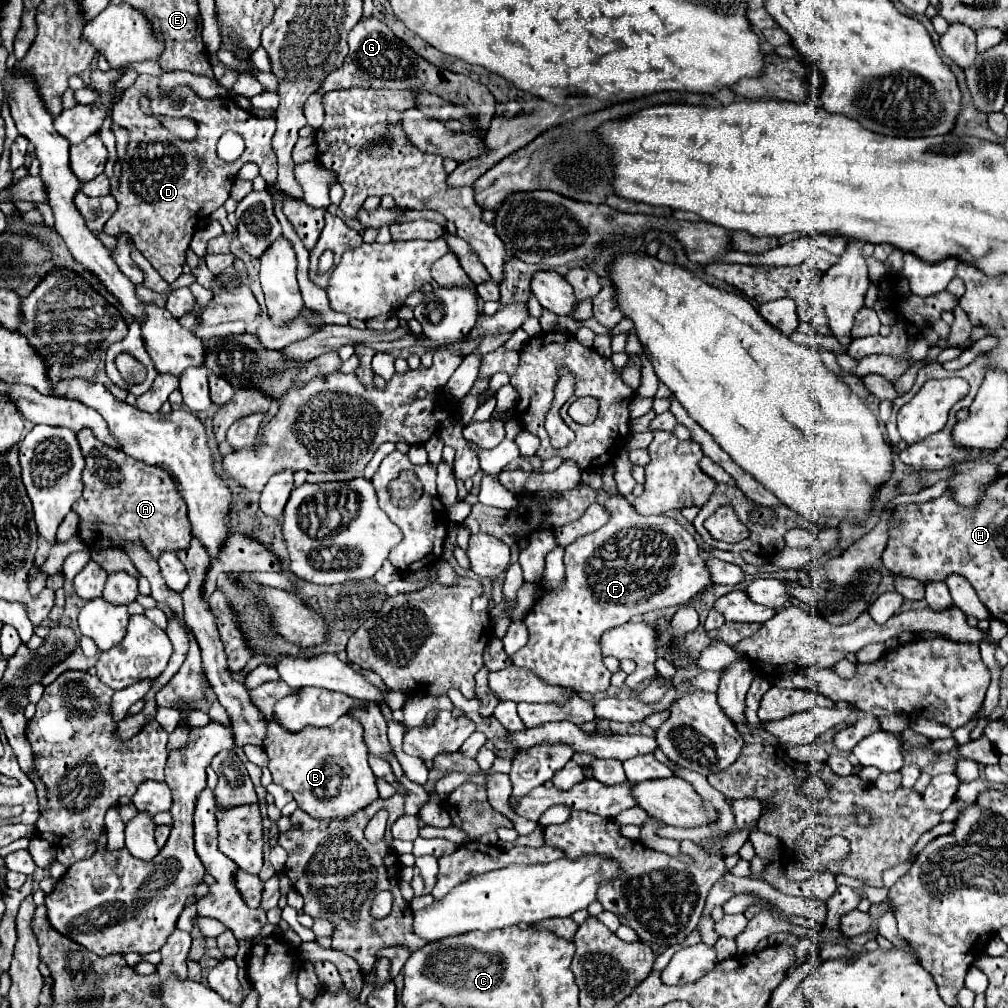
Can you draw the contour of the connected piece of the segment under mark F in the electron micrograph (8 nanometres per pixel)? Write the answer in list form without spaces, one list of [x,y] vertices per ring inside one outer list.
[[[604,471],[602,473],[602,479],[604,479],[604,491],[610,495],[610,501],[606,501],[604,505],[608,507],[610,511],[610,521],[600,527],[598,531],[594,533],[588,533],[584,537],[578,537],[574,543],[570,543],[566,547],[566,553],[564,553],[564,565],[566,565],[566,583],[562,589],[558,591],[542,591],[540,599],[534,603],[532,611],[526,613],[526,627],[528,627],[528,633],[530,633],[530,639],[528,639],[528,645],[522,647],[514,657],[512,661],[518,665],[518,667],[526,667],[526,669],[532,669],[532,673],[536,673],[538,677],[544,677],[544,681],[552,681],[552,685],[564,685],[564,687],[570,687],[574,689],[576,693],[590,693],[590,695],[596,695],[596,693],[602,693],[610,687],[610,671],[604,667],[602,663],[602,657],[600,657],[600,647],[598,647],[598,639],[600,635],[610,629],[610,627],[616,627],[616,625],[624,625],[630,617],[634,615],[644,615],[646,611],[658,611],[658,609],[666,609],[666,607],[672,607],[672,605],[684,605],[690,597],[694,597],[698,591],[702,591],[706,585],[710,585],[710,579],[708,577],[708,561],[702,557],[700,553],[700,545],[698,541],[694,539],[694,535],[690,531],[686,531],[676,519],[670,519],[666,515],[650,515],[650,517],[644,517],[640,513],[636,513],[636,509],[632,509],[632,505],[614,489],[614,473],[612,471]]]

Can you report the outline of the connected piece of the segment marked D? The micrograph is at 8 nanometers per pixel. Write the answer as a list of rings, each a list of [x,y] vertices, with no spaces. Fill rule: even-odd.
[[[138,75],[138,79],[134,81],[134,85],[130,85],[122,97],[120,103],[114,105],[114,113],[112,113],[114,123],[130,129],[132,139],[128,143],[128,155],[126,161],[122,163],[122,177],[120,177],[120,189],[112,191],[114,199],[118,201],[118,209],[116,213],[108,219],[108,223],[104,225],[104,233],[108,235],[116,235],[116,233],[130,233],[134,237],[136,249],[154,265],[154,269],[168,281],[176,281],[182,275],[182,265],[184,265],[184,253],[190,245],[192,235],[196,233],[196,225],[202,217],[210,217],[216,209],[220,209],[226,199],[230,197],[230,187],[234,183],[234,175],[240,171],[240,167],[246,161],[252,163],[264,163],[264,179],[268,183],[276,181],[276,153],[272,153],[272,135],[276,131],[276,121],[274,119],[258,119],[254,115],[250,115],[248,111],[240,109],[232,99],[202,99],[196,97],[192,93],[190,87],[180,87],[176,91],[176,99],[168,99],[168,101],[160,101],[158,99],[158,83],[156,77],[152,75]],[[142,97],[150,97],[150,111],[152,115],[146,115],[140,107],[140,99]],[[158,115],[174,115],[174,117],[192,117],[198,123],[198,135],[194,141],[184,143],[180,139],[172,141],[172,135],[162,127],[162,123],[158,121]],[[226,131],[236,131],[242,133],[244,141],[246,141],[246,149],[242,153],[242,157],[238,161],[226,163],[216,155],[216,143],[220,139],[222,133]]]

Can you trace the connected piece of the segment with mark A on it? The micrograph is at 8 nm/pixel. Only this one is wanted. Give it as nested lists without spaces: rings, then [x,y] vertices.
[[[82,429],[76,437],[86,467],[82,473],[84,493],[72,509],[80,517],[78,533],[88,549],[122,549],[126,541],[140,539],[156,559],[162,551],[180,551],[190,545],[188,511],[168,471],[140,463],[124,451],[104,445],[96,439],[92,429]]]

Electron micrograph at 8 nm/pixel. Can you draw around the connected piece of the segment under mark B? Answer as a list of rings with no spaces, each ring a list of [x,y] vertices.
[[[344,715],[328,729],[308,727],[300,733],[288,733],[276,721],[268,721],[264,749],[270,759],[268,769],[274,783],[288,789],[298,807],[316,819],[352,815],[378,797],[376,777],[368,765],[368,749],[362,739],[362,725],[356,717]]]

